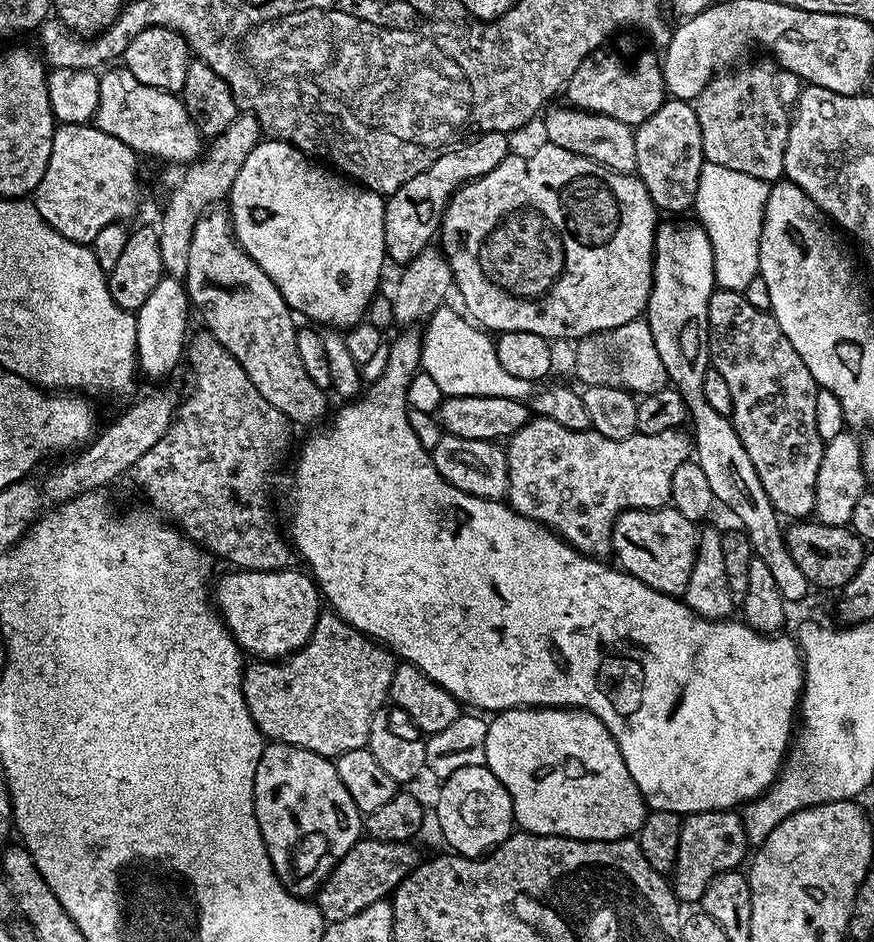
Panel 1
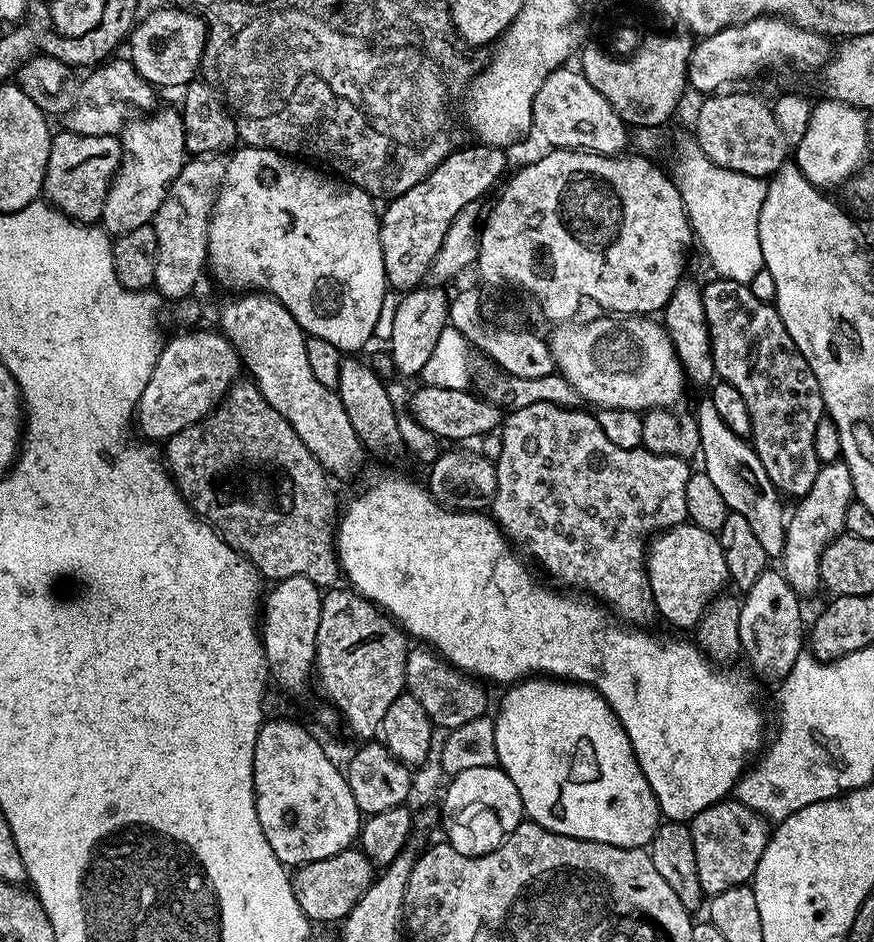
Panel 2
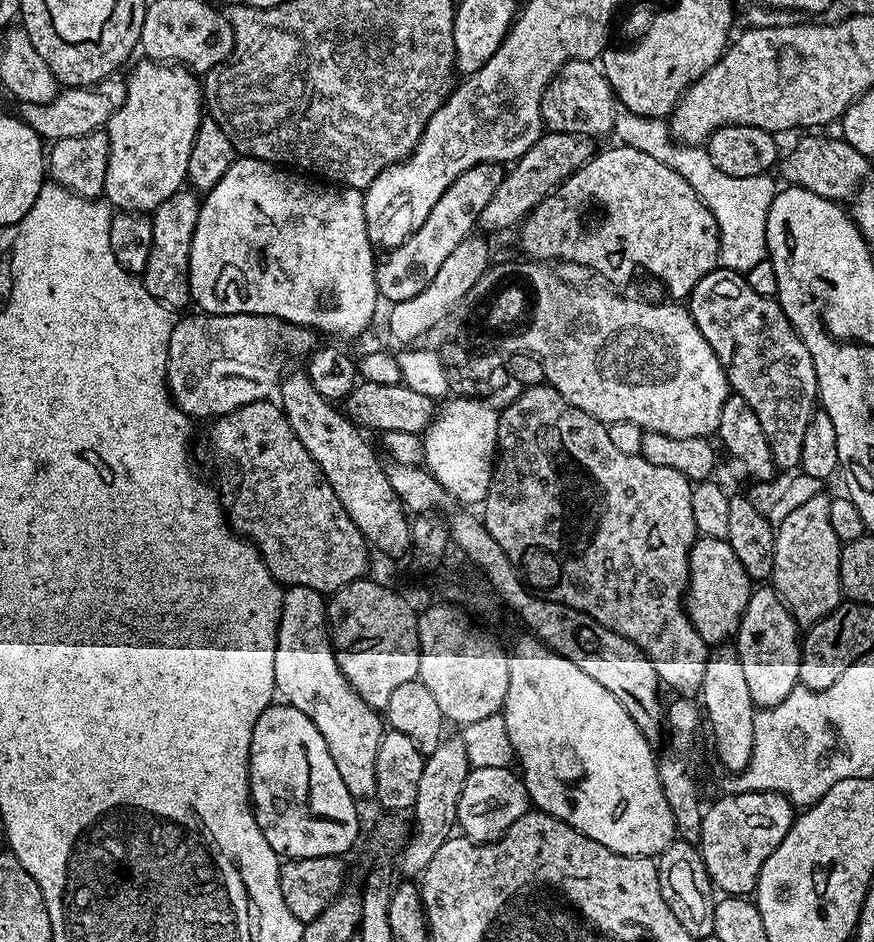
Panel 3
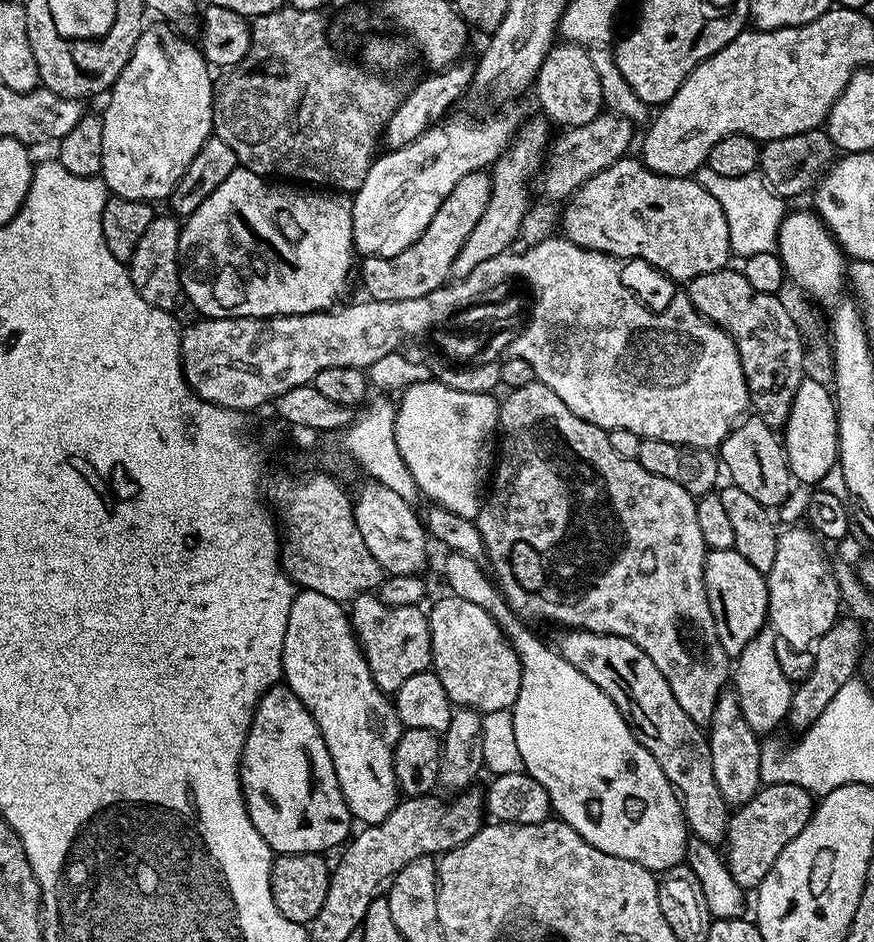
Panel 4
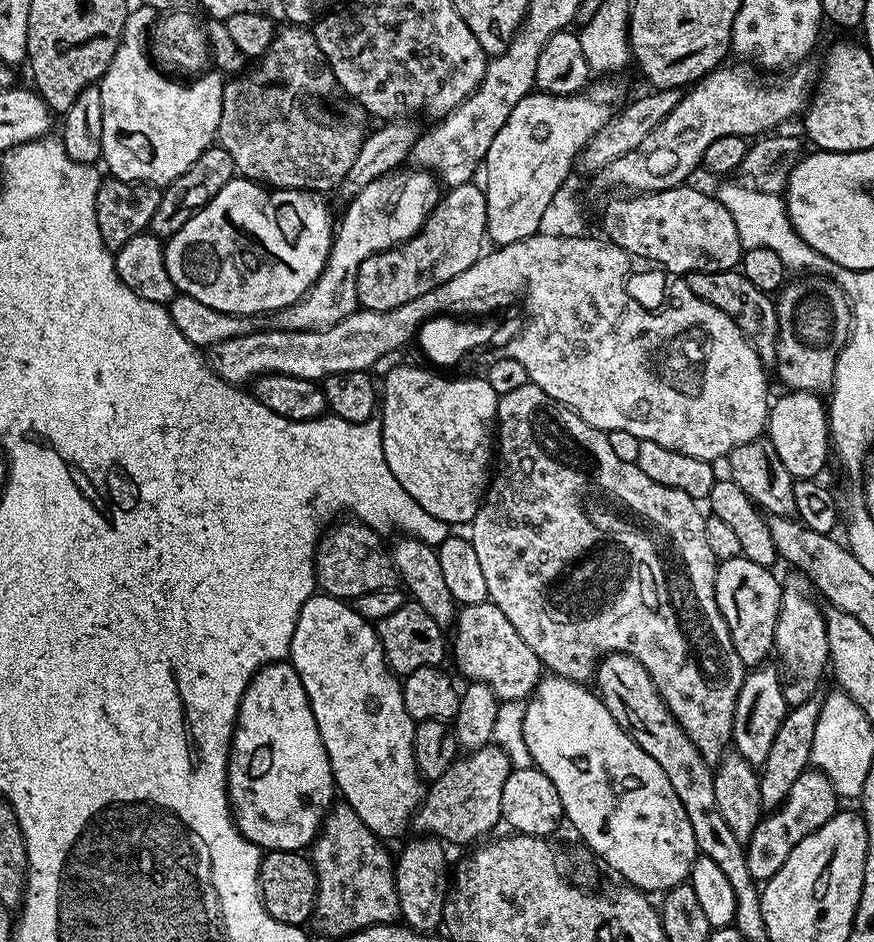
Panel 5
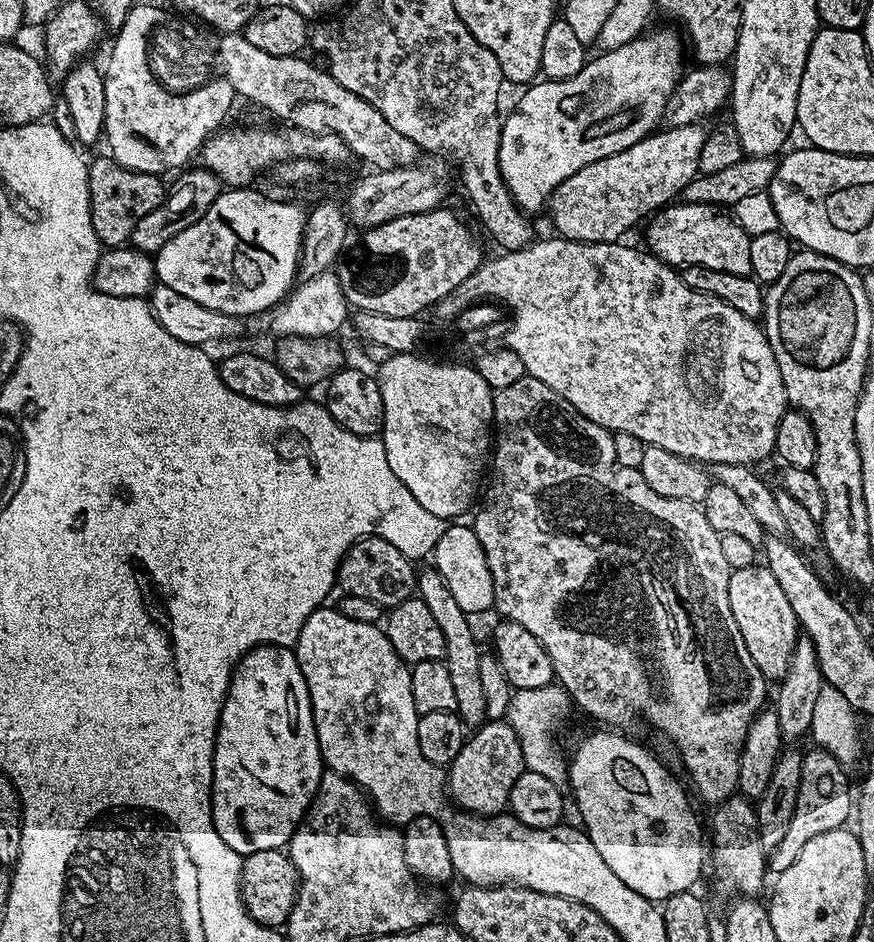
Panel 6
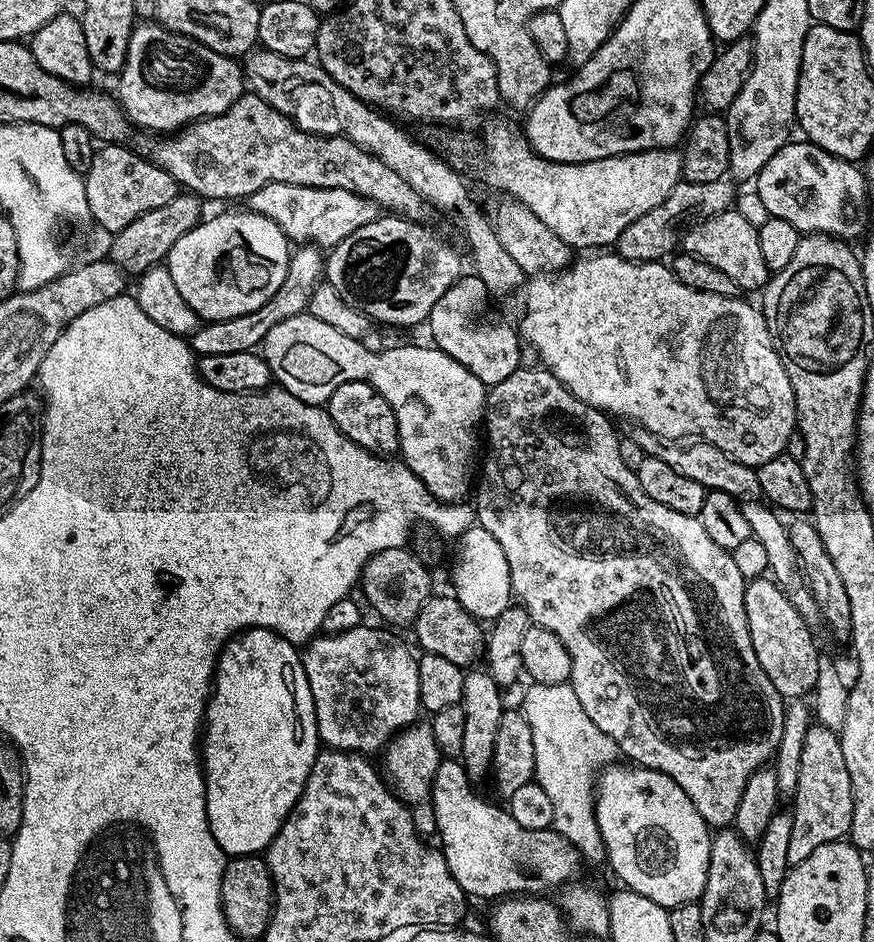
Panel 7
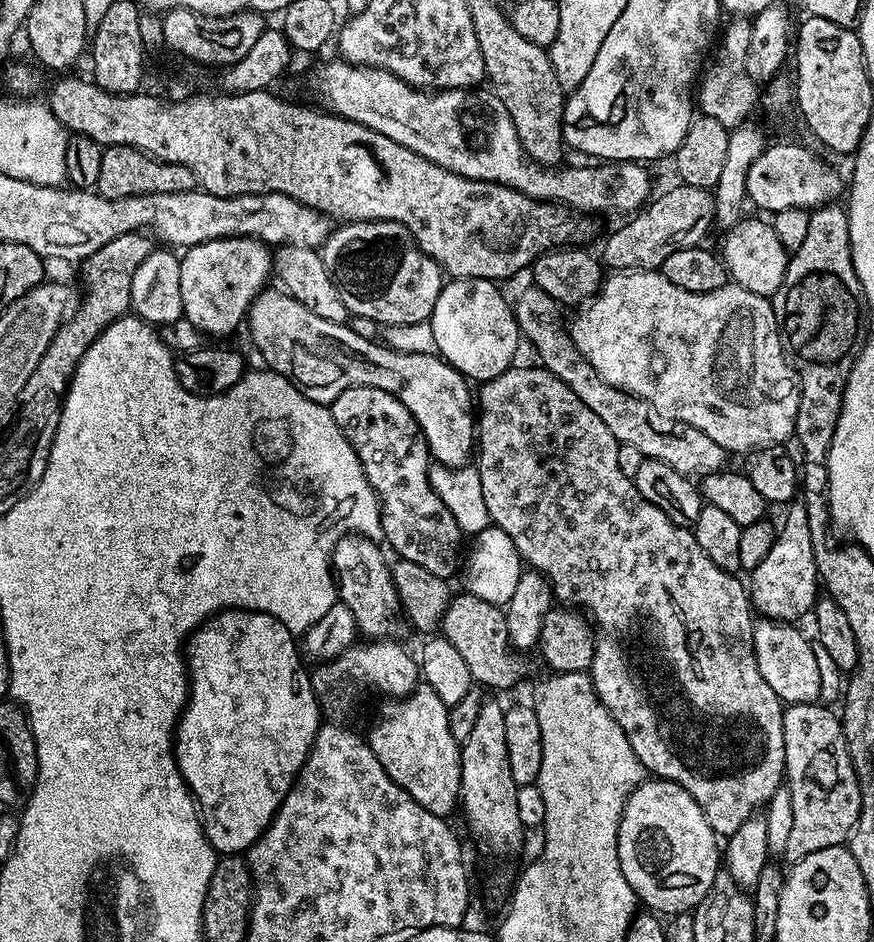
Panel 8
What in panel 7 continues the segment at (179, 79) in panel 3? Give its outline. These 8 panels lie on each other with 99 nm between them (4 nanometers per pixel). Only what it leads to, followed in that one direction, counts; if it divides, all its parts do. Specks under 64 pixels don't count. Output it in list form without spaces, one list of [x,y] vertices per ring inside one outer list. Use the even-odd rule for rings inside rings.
[[[136,27],[132,29],[132,47],[128,50],[128,62],[118,76],[120,106],[135,127],[137,124],[138,127],[145,128],[148,131],[145,133],[148,134],[172,134],[193,124],[195,120],[204,120],[207,116],[217,116],[230,110],[230,106],[234,106],[234,102],[245,95],[246,81],[241,61],[217,52],[212,56],[212,80],[208,80],[208,84],[204,84],[204,88],[200,88],[196,96],[164,96],[164,92],[148,88],[148,84],[140,80],[140,47],[138,47],[139,44],[144,44],[144,40],[148,40],[148,36],[152,36],[152,32],[140,32]]]

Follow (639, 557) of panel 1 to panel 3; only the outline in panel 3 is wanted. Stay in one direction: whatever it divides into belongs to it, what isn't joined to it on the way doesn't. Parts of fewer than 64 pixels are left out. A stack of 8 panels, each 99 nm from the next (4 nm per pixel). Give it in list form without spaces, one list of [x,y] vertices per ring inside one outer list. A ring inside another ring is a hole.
[[[700,536],[695,540],[688,555],[686,611],[694,630],[698,630],[705,644],[720,646],[735,637],[753,587],[753,580],[746,570],[742,570],[742,562],[738,562],[727,540],[709,536]]]

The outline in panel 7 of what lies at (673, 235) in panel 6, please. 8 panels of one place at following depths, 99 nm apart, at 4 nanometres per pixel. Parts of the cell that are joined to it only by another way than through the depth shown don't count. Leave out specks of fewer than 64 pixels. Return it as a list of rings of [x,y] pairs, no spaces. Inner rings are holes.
[[[729,210],[693,223],[683,233],[682,248],[683,251],[691,252],[693,256],[702,258],[702,262],[710,262],[710,266],[718,266],[722,274],[734,278],[737,289],[756,288],[760,290],[768,283],[770,273],[766,266],[766,258],[758,246],[756,229],[750,222],[746,222],[746,218],[742,218],[742,214]]]

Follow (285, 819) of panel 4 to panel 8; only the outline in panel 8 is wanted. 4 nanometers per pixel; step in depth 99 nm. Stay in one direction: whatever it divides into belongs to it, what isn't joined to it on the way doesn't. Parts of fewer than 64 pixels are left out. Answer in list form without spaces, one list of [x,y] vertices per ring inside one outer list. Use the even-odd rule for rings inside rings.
[[[228,608],[224,612],[217,612],[211,620],[200,625],[186,641],[186,663],[188,666],[188,703],[180,715],[180,722],[174,733],[174,747],[176,750],[176,765],[180,768],[182,778],[192,789],[200,818],[204,822],[204,833],[212,849],[218,854],[244,854],[251,848],[257,838],[263,836],[264,831],[276,816],[276,811],[282,806],[286,794],[291,790],[296,776],[308,757],[308,751],[316,737],[316,731],[322,723],[322,713],[316,702],[316,695],[312,692],[309,673],[304,672],[301,651],[298,649],[297,637],[282,621],[265,612],[252,612],[248,608]]]

